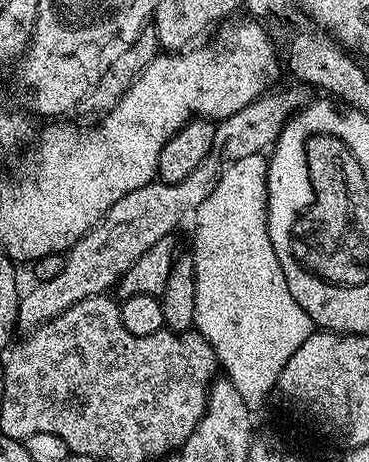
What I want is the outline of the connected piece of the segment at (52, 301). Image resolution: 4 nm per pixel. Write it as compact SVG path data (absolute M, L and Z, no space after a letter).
M293 85L284 91L274 90L272 93L254 99L245 109L233 113L227 119L215 123L213 146L209 153L197 164L197 169L185 177L185 181L164 183L153 181L141 189L133 189L133 193L125 193L113 209L105 213L105 217L85 237L81 237L66 252L64 268L52 280L44 283L36 282L32 291L24 290L19 301L18 330L30 333L42 323L56 319L65 309L77 305L77 301L85 301L94 295L107 295L118 284L123 274L129 270L145 253L145 249L157 245L157 241L168 238L171 230L199 208L201 201L213 193L221 173L233 161L241 161L241 157L253 157L266 152L278 139L283 126L291 120L295 112L308 106L313 99L312 88L306 85Z

